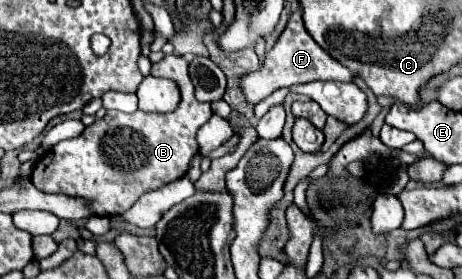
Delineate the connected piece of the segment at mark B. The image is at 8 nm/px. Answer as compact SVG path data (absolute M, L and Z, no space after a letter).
M166 54L160 62L152 64L152 76L164 76L178 84L181 94L178 110L170 114L146 114L142 110L124 114L108 110L104 118L96 120L80 136L62 140L44 154L36 162L32 184L46 194L88 200L94 216L114 216L126 212L146 190L156 190L182 178L192 156L198 152L196 132L212 116L212 108L194 98L188 62L182 56Z

